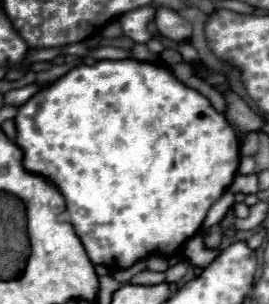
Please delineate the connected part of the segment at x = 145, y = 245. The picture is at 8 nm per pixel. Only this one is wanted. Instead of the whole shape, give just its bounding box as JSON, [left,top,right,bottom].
[16,59,240,269]

